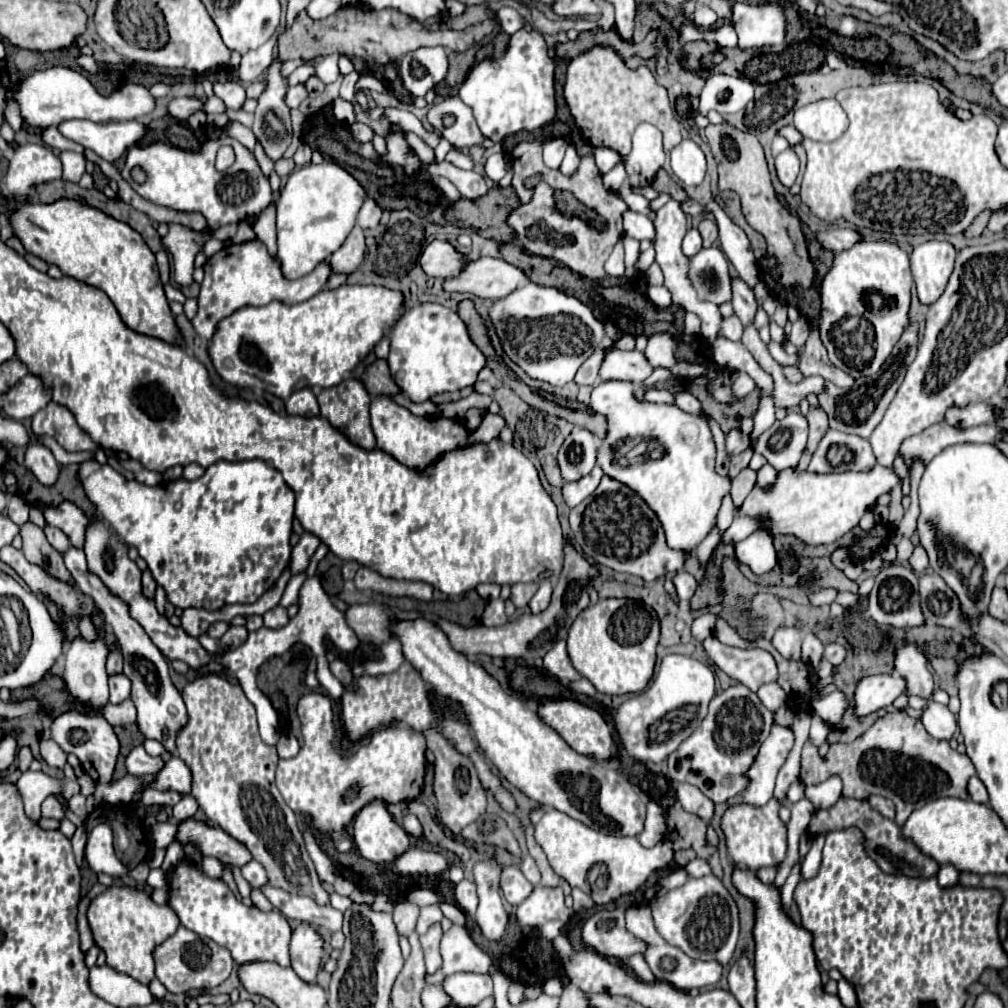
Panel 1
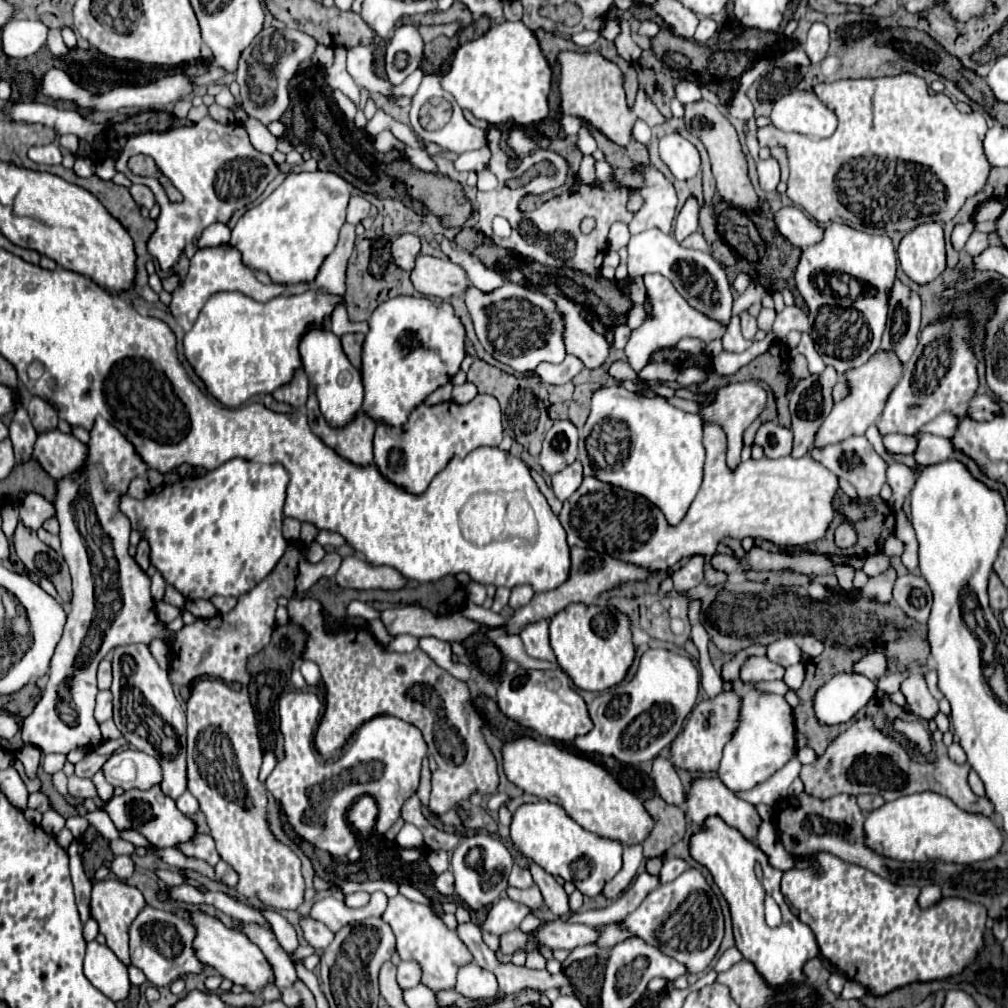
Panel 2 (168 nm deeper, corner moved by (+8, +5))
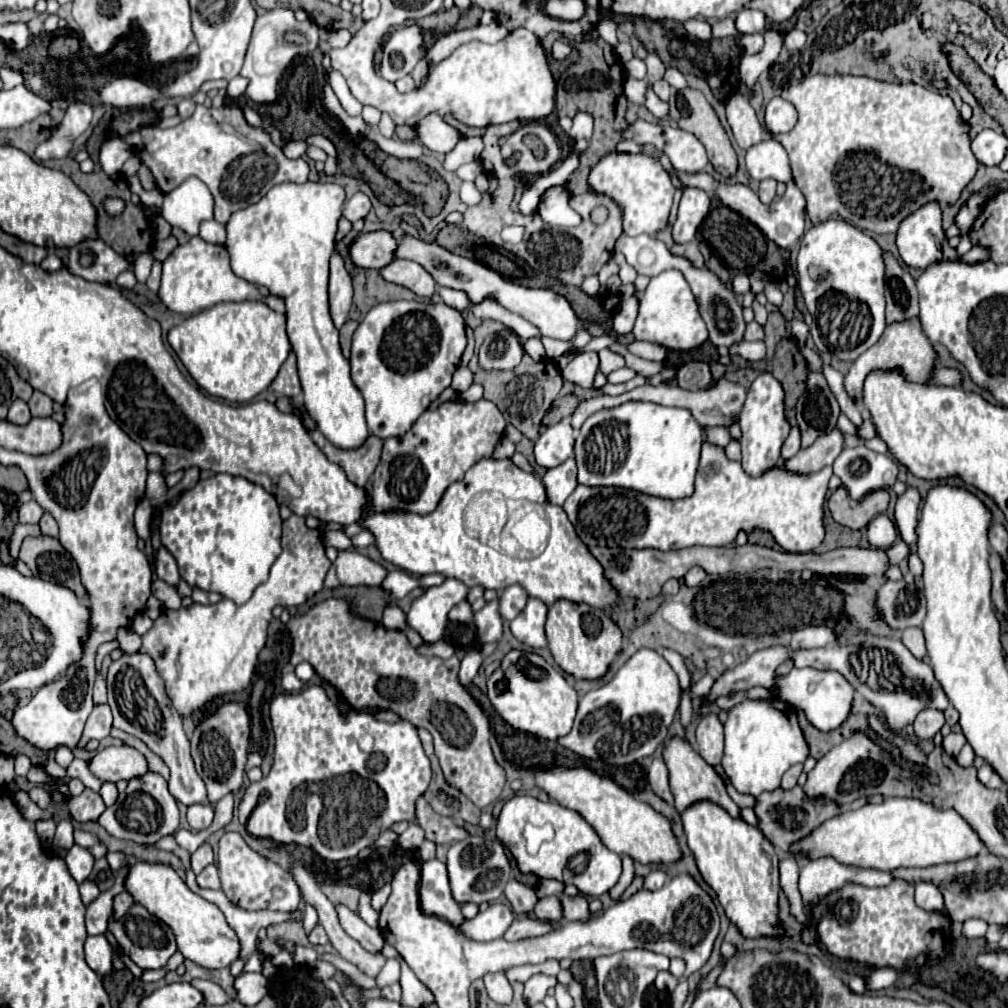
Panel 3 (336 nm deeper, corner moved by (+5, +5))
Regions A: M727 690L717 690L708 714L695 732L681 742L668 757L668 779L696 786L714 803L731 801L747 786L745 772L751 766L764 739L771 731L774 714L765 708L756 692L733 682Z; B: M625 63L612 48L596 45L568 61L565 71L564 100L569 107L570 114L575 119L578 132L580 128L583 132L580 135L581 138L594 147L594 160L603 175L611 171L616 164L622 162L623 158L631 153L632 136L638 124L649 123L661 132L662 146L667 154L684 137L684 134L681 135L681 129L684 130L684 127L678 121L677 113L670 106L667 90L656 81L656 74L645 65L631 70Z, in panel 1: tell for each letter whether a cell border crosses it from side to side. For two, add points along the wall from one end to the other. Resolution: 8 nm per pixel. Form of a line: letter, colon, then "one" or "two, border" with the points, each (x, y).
A: one
B: two, border (594, 147), (605, 145), (614, 149), (623, 157)

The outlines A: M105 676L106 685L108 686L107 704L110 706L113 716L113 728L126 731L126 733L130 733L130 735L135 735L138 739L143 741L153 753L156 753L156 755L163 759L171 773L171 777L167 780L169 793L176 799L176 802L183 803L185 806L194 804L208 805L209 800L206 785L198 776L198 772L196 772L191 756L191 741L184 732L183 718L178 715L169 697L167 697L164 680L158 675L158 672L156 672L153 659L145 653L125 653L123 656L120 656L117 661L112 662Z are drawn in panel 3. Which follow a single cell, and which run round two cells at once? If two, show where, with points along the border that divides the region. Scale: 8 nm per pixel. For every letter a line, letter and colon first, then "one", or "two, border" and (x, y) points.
A: one

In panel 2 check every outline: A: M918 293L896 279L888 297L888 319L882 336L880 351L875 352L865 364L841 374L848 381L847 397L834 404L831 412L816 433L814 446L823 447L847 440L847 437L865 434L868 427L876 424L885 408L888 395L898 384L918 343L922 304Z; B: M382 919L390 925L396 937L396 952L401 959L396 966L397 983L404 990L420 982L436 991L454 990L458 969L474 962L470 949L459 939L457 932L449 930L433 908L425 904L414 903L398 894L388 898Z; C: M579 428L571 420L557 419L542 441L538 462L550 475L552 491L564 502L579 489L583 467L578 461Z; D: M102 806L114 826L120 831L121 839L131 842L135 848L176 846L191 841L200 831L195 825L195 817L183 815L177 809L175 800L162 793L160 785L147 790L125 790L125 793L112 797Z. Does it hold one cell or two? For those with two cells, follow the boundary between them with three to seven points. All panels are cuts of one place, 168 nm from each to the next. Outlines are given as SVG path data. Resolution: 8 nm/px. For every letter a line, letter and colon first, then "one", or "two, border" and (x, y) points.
A: two, border (880, 351), (891, 351), (903, 366)
B: two, border (401, 960), (413, 960), (419, 966), (421, 969), (421, 981)
C: two, border (577, 460), (567, 464), (550, 476)
D: two, border (120, 832), (127, 827), (134, 828), (152, 845)

